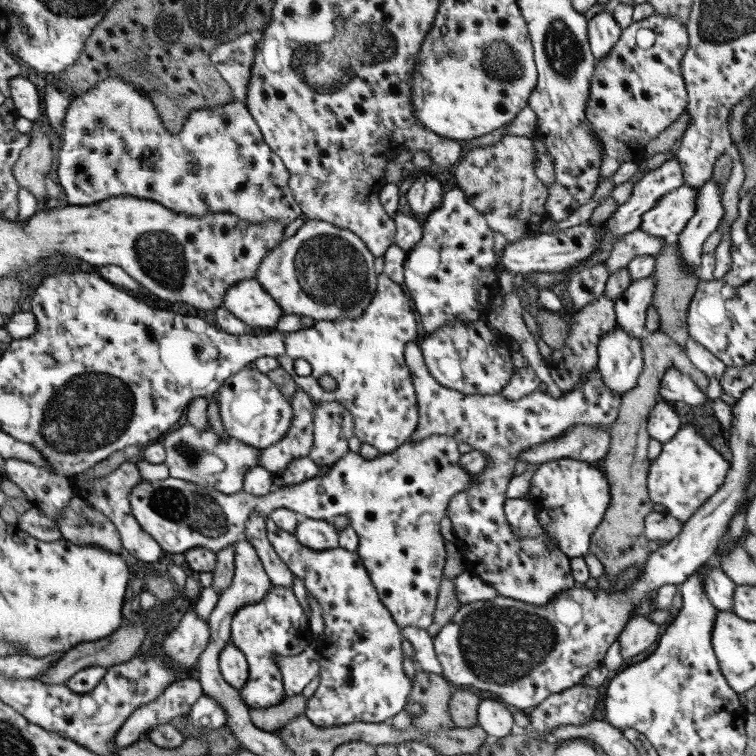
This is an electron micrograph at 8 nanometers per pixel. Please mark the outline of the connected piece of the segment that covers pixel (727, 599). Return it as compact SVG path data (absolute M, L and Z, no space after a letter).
M706 562L702 568L698 569L702 574L704 592L706 598L718 611L732 611L732 597L737 584L732 582L726 574L720 569L711 566L711 562Z

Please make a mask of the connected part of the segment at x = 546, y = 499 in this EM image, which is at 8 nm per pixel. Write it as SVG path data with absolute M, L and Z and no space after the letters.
M568 458L540 464L531 476L528 496L544 525L544 533L554 538L559 550L569 559L583 558L590 553L590 538L602 522L610 497L602 468L592 462Z

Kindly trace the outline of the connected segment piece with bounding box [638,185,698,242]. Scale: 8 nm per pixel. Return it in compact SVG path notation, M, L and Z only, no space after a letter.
M682 186L662 196L641 218L638 227L649 235L677 242L678 235L697 209L698 187Z

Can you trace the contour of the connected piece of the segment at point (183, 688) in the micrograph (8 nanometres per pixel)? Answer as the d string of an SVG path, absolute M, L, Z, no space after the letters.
M197 679L174 681L156 700L136 707L111 738L111 744L118 751L122 750L147 734L149 728L168 724L173 718L188 714L202 693L203 688Z

